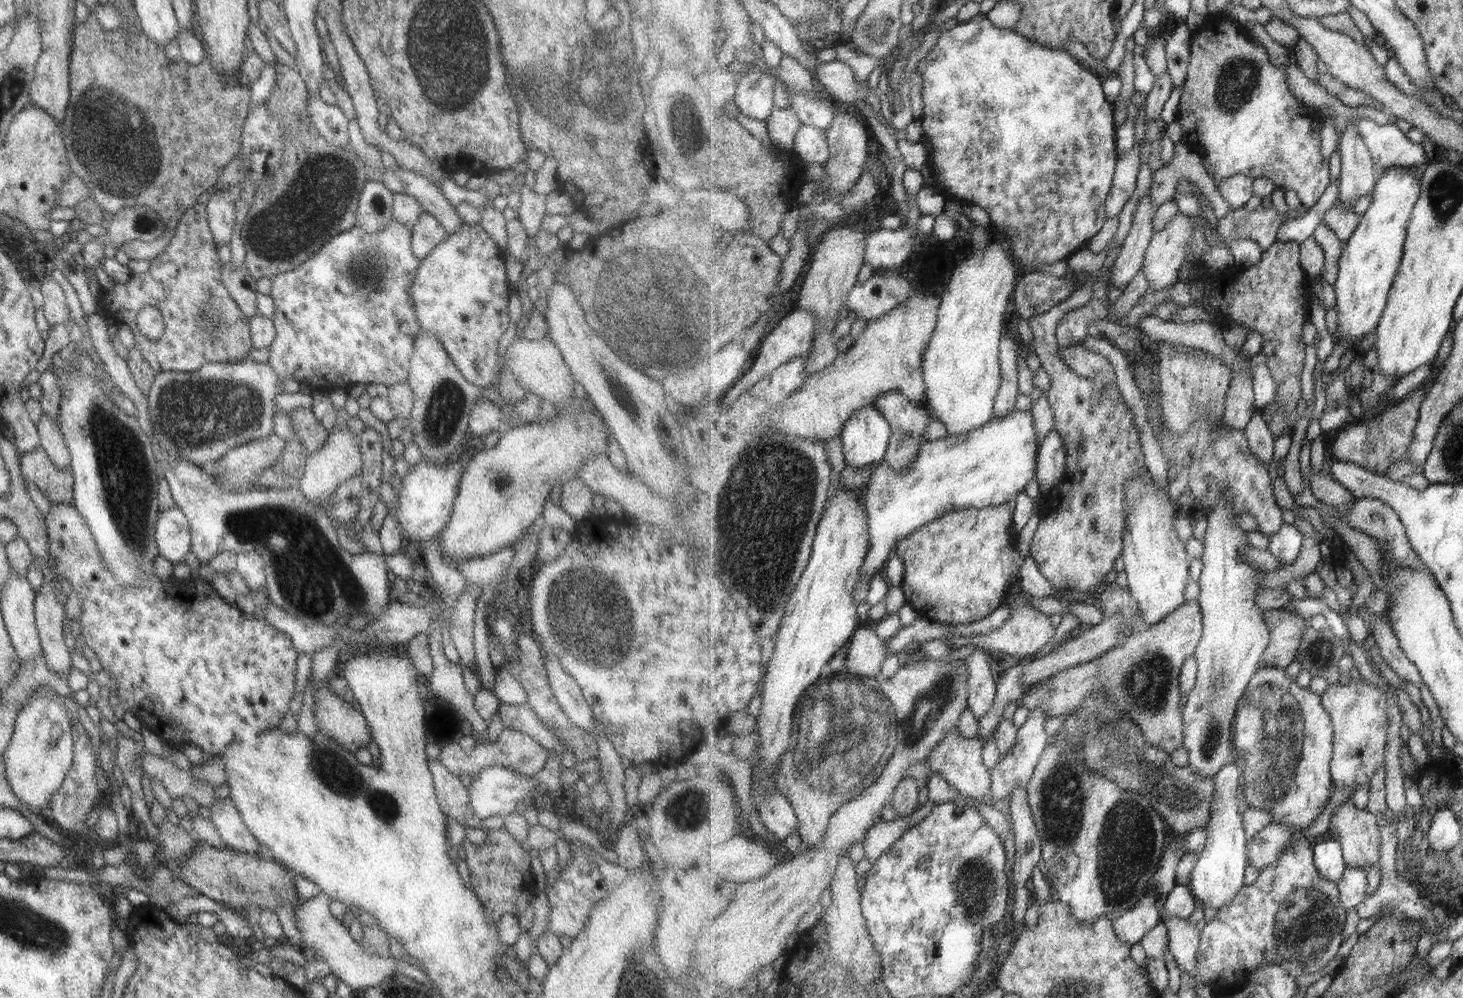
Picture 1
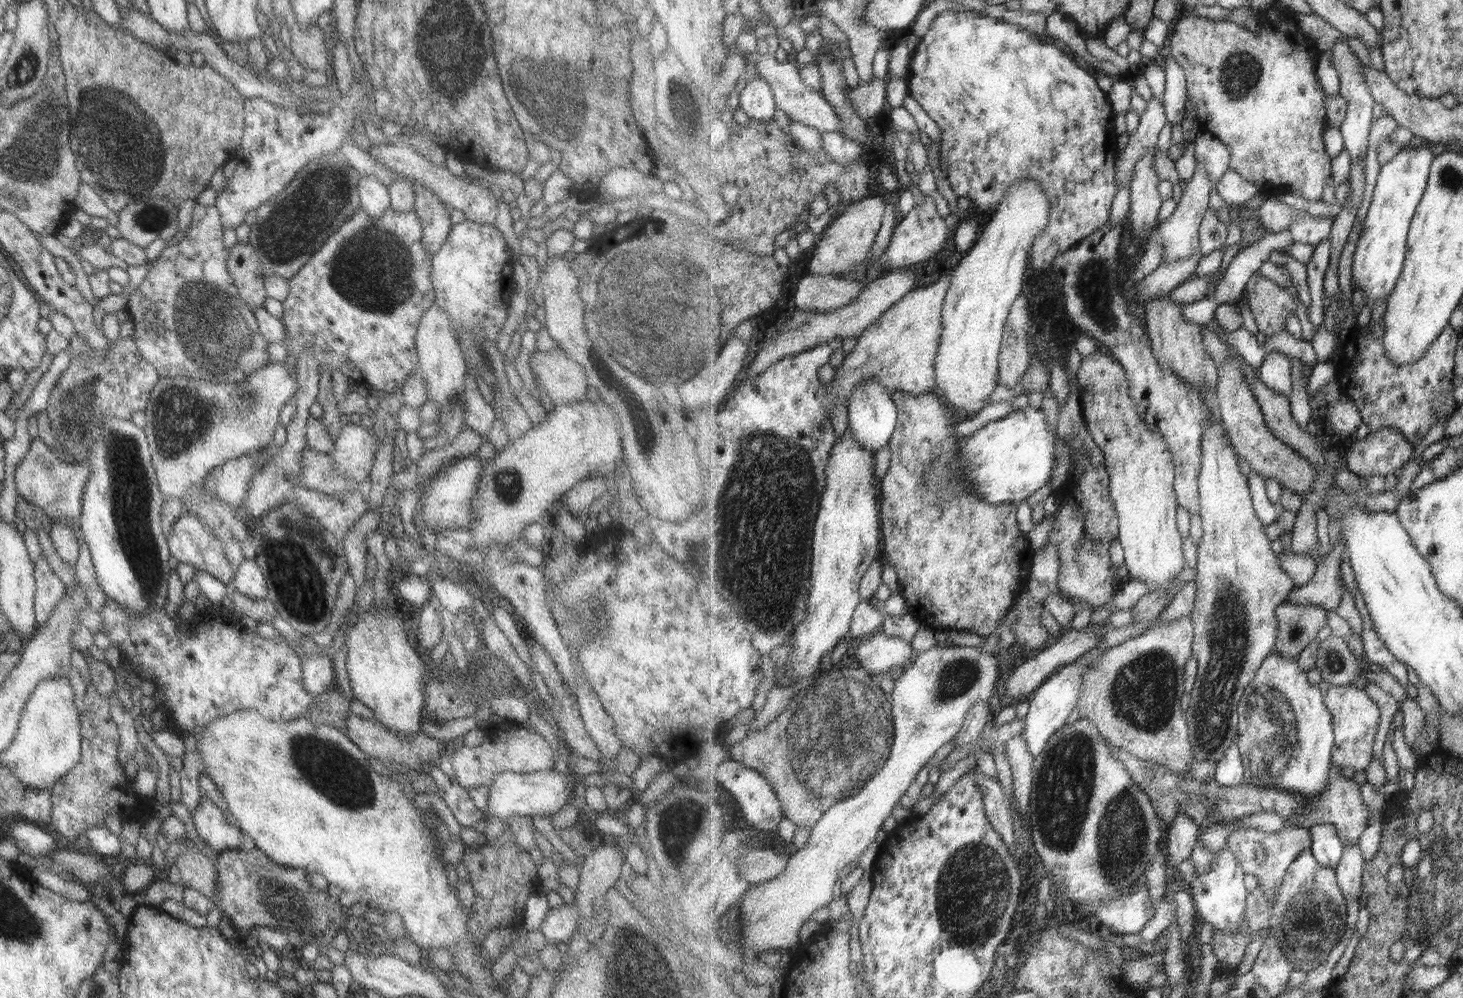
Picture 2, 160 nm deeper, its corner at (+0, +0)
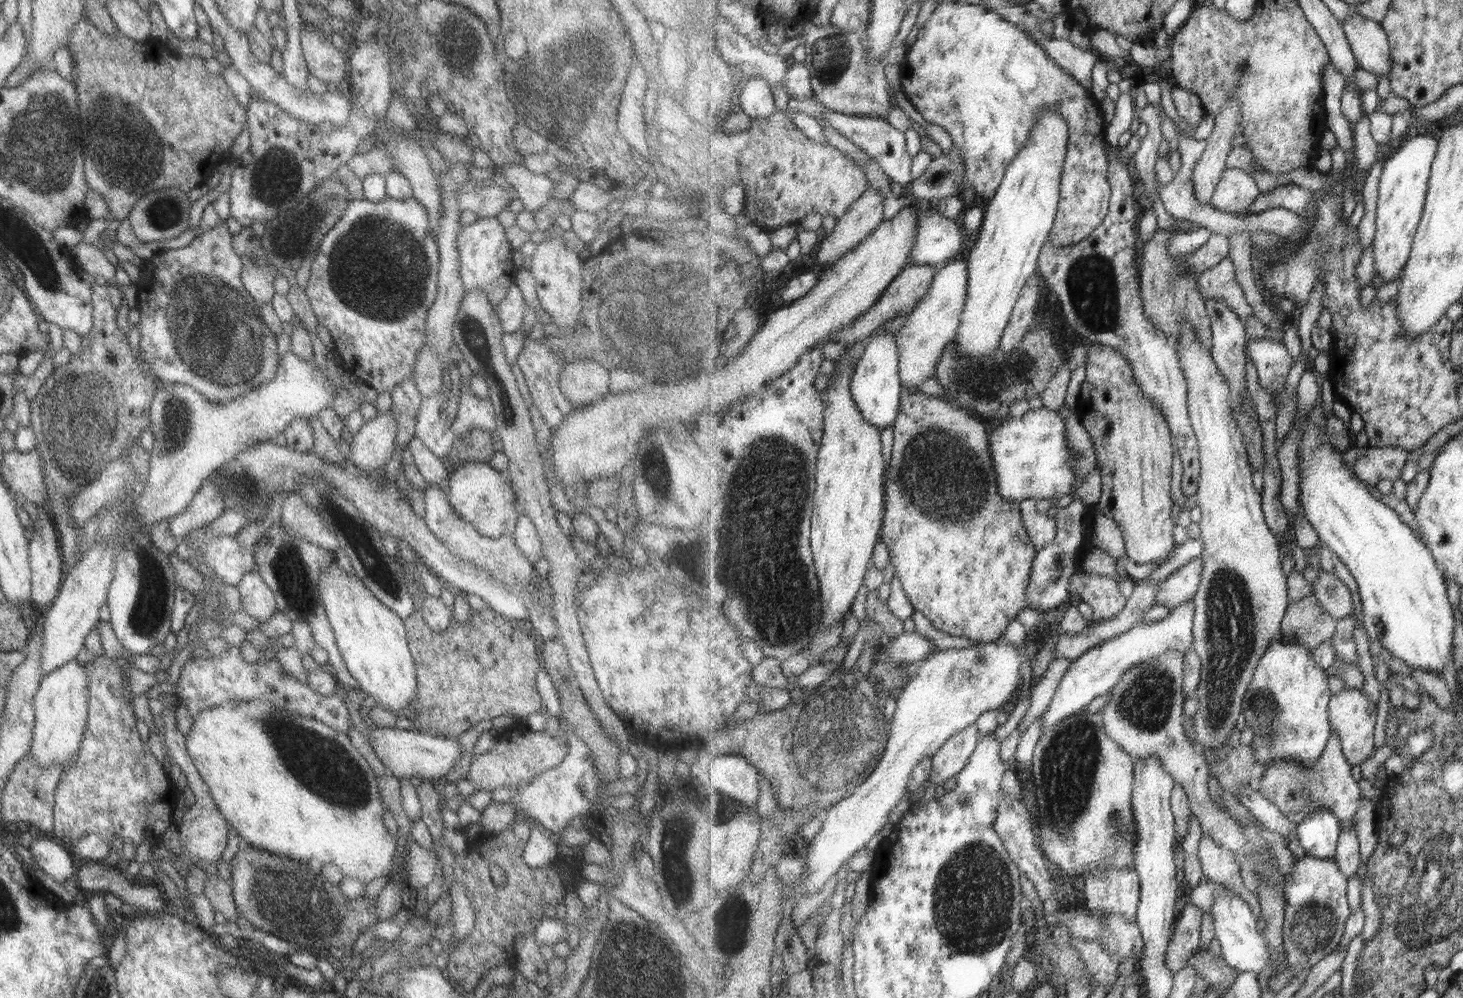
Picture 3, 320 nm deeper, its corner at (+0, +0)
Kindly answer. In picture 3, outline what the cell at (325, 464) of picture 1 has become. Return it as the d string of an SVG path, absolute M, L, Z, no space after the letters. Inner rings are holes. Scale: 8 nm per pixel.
M391 411L377 412L374 418L366 420L359 430L351 437L349 443L349 457L347 461L361 470L369 472L375 469L384 469L393 454L395 446L396 422Z

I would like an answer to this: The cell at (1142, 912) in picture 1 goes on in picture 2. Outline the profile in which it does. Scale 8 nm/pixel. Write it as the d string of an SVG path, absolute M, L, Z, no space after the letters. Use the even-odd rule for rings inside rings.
M1137 881L1130 893L1117 896L1109 904L1094 908L1093 914L1101 922L1101 927L1115 936L1141 934L1155 914L1146 881Z

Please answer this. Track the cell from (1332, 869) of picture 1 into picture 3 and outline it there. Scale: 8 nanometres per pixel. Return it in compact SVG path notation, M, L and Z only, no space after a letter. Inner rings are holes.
M1331 808L1313 810L1311 816L1297 826L1297 834L1306 855L1335 861L1342 824Z

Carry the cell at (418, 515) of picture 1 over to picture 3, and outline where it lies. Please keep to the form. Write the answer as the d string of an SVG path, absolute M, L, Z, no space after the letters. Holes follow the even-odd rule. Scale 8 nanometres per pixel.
M465 462L449 474L445 488L451 508L481 535L495 540L498 536L512 534L520 512L516 497L504 473L495 471L487 463Z

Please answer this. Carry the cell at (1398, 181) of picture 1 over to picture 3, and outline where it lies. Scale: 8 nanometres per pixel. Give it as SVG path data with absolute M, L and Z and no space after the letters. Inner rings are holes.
M1416 134L1414 137L1406 139L1391 153L1385 160L1383 174L1380 176L1378 185L1378 200L1376 209L1376 231L1373 239L1375 245L1375 272L1376 276L1382 276L1383 282L1391 282L1404 272L1407 261L1410 260L1414 249L1415 233L1422 221L1424 206L1430 185L1431 171L1435 157L1438 153L1438 140L1432 135Z

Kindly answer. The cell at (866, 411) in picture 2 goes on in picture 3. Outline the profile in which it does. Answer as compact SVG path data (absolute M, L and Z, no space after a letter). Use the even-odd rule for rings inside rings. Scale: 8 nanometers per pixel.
M881 327L873 333L871 344L865 348L865 351L865 355L854 368L851 394L857 406L862 410L863 416L877 429L883 430L895 425L900 413L900 402L904 390L895 333L885 332Z

